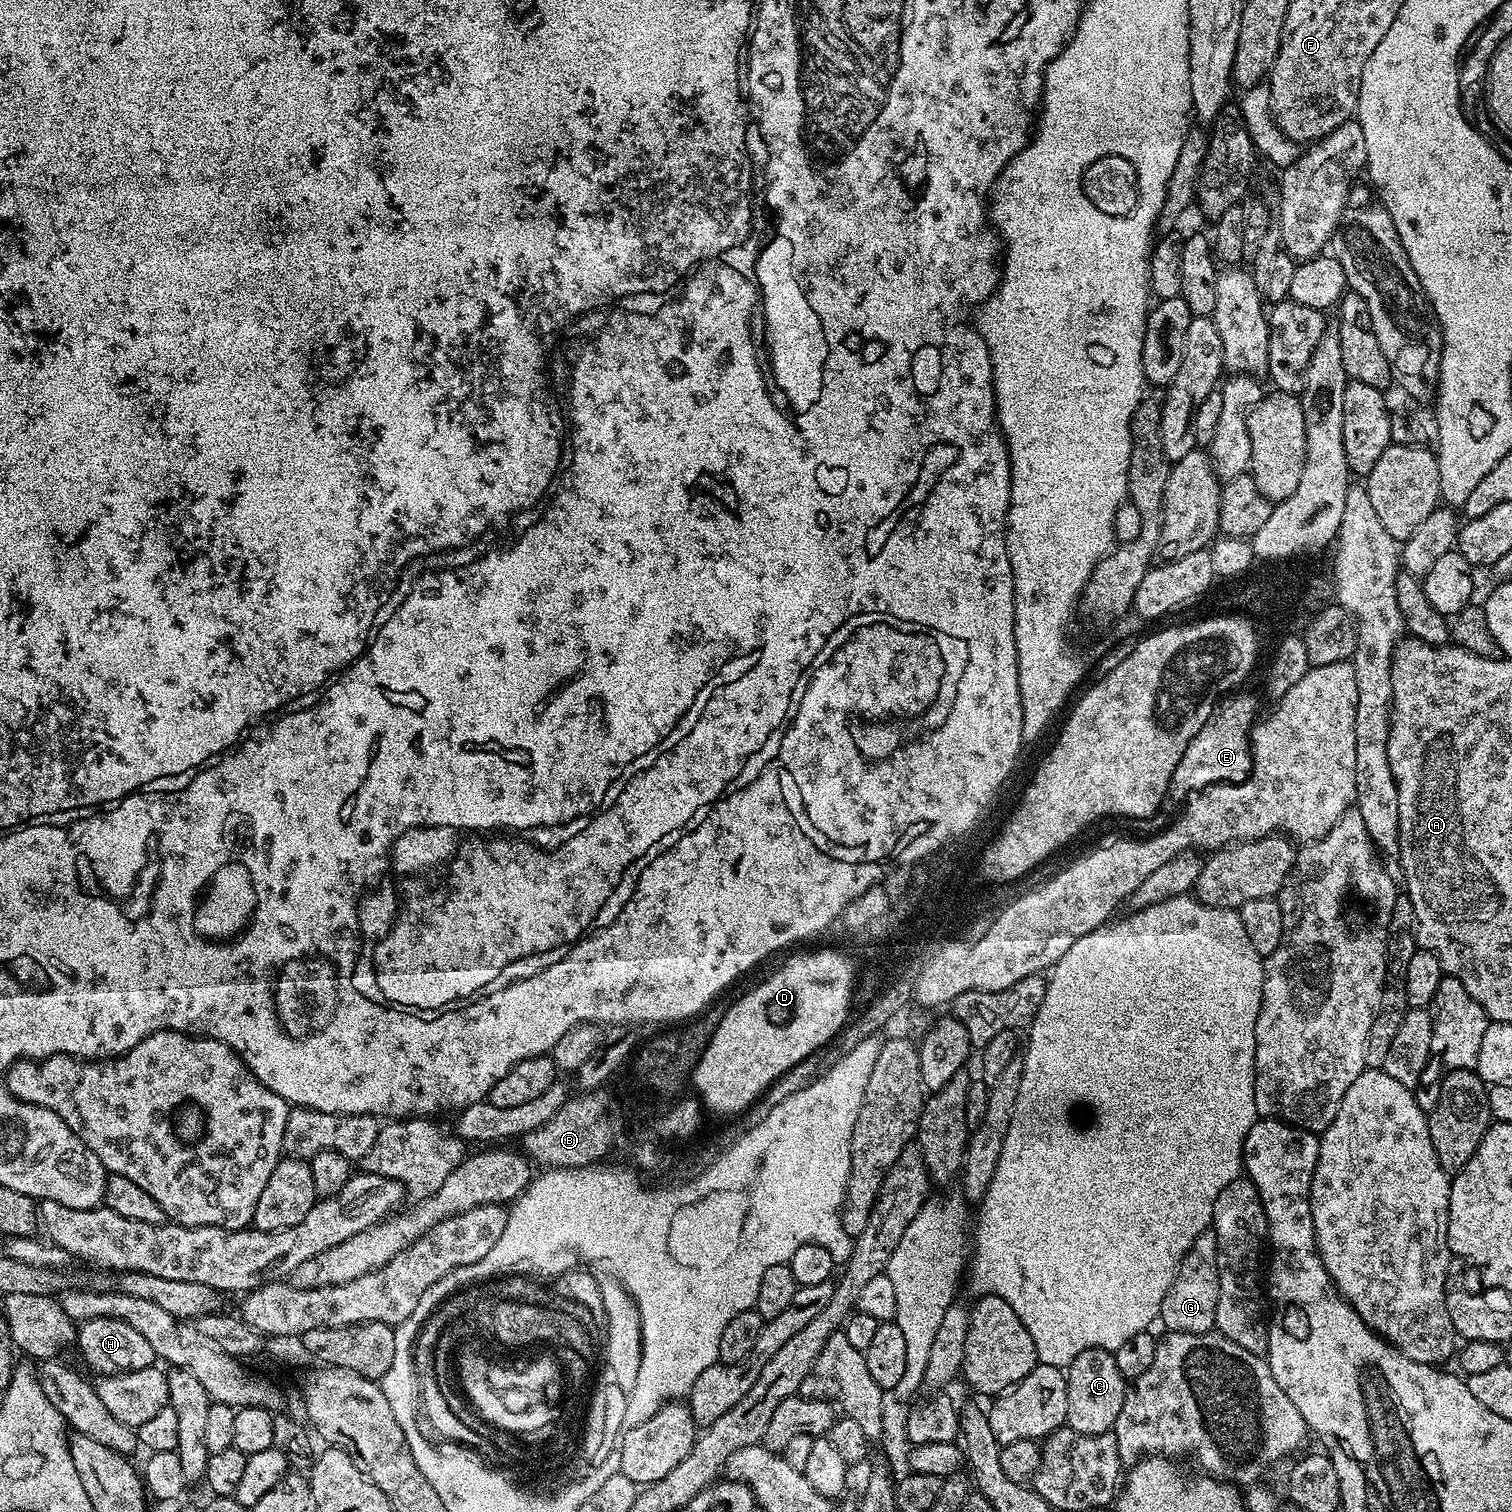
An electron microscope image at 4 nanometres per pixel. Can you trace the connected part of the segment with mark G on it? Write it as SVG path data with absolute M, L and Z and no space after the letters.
M1209 1230L1198 1234L1181 1258L1174 1282L1162 1298L1159 1323L1165 1324L1168 1332L1185 1332L1186 1334L1202 1334L1211 1332L1216 1326L1216 1307L1220 1297L1218 1282L1218 1242L1215 1232Z

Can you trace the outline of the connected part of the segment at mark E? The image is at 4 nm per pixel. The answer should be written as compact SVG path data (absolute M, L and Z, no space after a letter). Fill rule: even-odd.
M1233 690L1214 706L1210 718L1206 718L1206 726L1194 734L1190 746L1186 746L1186 754L1182 754L1182 762L1172 775L1168 787L1168 796L1183 802L1202 788L1211 784L1241 784L1252 773L1252 726L1256 723L1260 712L1260 700L1252 692Z

